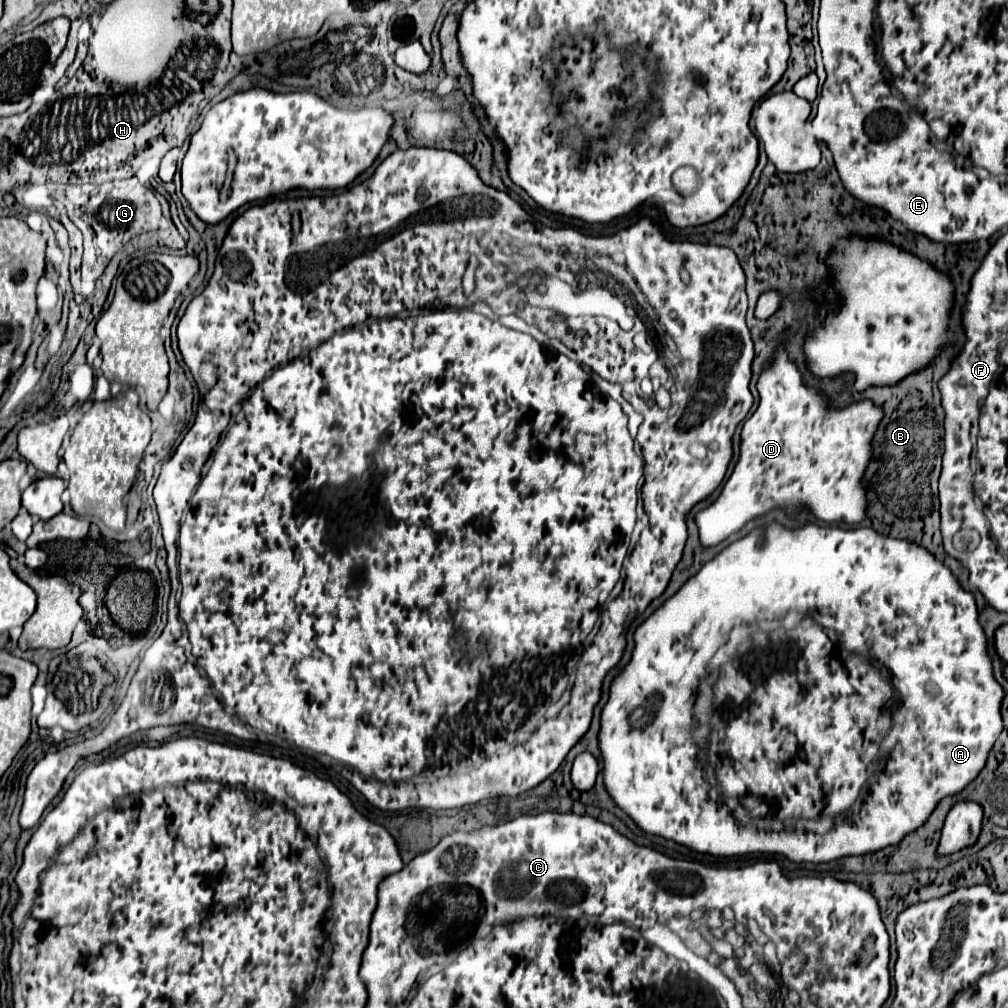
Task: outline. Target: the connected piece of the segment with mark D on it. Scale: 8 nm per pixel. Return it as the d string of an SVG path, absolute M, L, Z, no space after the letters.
M777 351L773 367L761 373L757 391L759 407L743 423L739 461L719 499L695 519L701 545L713 547L721 543L749 519L765 515L773 507L785 507L787 513L797 507L809 507L827 523L861 523L865 519L861 475L865 473L865 463L869 463L871 437L881 419L881 409L869 401L859 401L845 409L827 409L827 401L815 389L803 385L785 351Z

